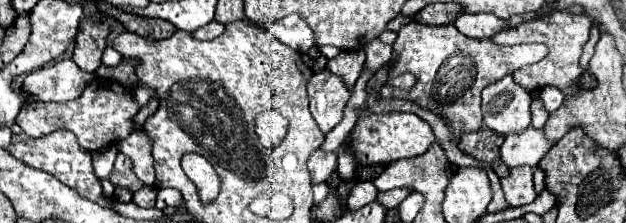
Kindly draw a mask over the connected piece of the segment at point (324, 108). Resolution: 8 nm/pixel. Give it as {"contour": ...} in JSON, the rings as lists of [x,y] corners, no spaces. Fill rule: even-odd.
{"contour":[[[319,71],[307,81],[307,93],[311,101],[311,115],[323,133],[329,133],[341,119],[349,99],[349,89],[341,77],[331,71]]]}

